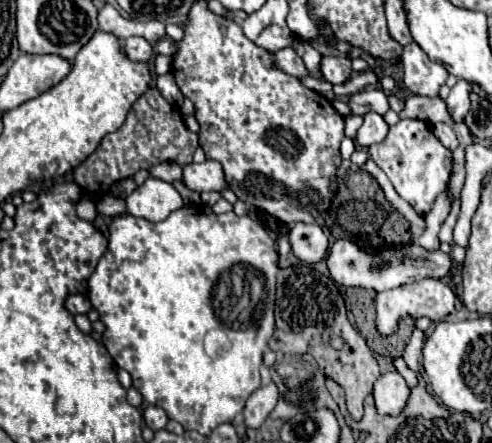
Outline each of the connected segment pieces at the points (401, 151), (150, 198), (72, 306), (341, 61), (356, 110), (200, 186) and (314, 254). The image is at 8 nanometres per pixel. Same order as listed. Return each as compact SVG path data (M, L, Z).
M399 120L391 126L391 132L385 142L369 148L371 160L387 174L395 192L407 200L419 216L429 214L433 200L447 190L451 170L453 170L453 152L445 148L433 134L433 130L423 120Z
M147 178L133 194L127 196L127 212L149 222L161 222L183 206L179 192L165 180Z
M69 294L65 300L65 308L71 314L87 314L91 310L91 302L83 294Z
M323 56L321 60L323 80L331 84L343 84L351 76L351 60L347 56Z
M363 90L351 96L349 106L353 114L365 114L371 111L383 116L389 110L389 100L383 90Z
M205 160L203 164L187 164L183 168L183 184L195 192L211 192L227 188L221 164L215 160Z
M303 222L293 224L289 232L289 242L291 242L293 254L301 262L309 262L309 264L323 260L329 246L327 236L323 234L319 224L303 224Z

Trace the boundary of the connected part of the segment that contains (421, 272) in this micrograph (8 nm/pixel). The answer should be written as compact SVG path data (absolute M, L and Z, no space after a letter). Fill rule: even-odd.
M335 240L335 244L329 248L329 254L327 254L327 268L331 272L331 278L337 284L373 288L373 290L381 292L381 290L391 290L391 288L397 288L397 286L403 286L409 282L417 282L423 278L435 278L435 280L445 278L451 274L453 260L449 254L443 254L441 250L427 252L417 244L383 248L375 254L369 254L351 240Z

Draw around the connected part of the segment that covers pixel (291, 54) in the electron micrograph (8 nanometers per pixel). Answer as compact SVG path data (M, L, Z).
M293 48L277 50L277 52L273 52L273 58L275 58L277 68L281 68L283 72L287 72L287 74L291 74L291 76L297 76L297 78L307 78L307 76L311 76L309 70L305 68L303 60L297 56L297 52L295 52Z

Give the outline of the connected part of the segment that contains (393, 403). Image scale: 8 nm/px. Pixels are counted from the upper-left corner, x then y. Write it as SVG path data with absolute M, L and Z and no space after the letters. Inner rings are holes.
M385 372L377 378L373 386L373 398L379 414L395 416L405 408L405 400L409 396L409 386L405 384L399 372Z

